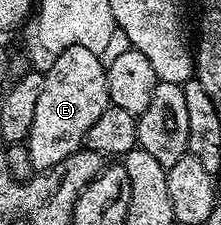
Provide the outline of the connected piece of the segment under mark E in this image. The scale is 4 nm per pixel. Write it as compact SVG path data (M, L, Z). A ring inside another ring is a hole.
M66 43L63 51L52 57L53 65L44 69L43 90L39 90L39 103L35 106L35 122L31 122L31 134L27 147L31 162L37 172L46 172L51 166L63 162L71 154L80 152L85 135L99 114L107 110L109 91L105 77L106 65L85 44Z

